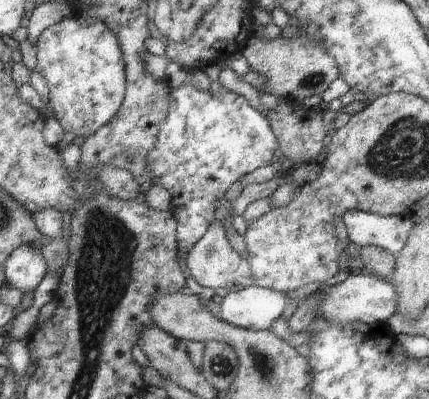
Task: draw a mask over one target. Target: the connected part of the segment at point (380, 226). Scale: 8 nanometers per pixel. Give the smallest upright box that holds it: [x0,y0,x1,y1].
[342,210,413,255]

